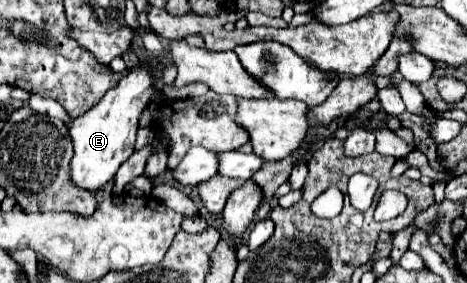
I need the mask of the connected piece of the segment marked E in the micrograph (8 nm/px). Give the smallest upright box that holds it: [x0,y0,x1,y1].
[29,64,161,190]

